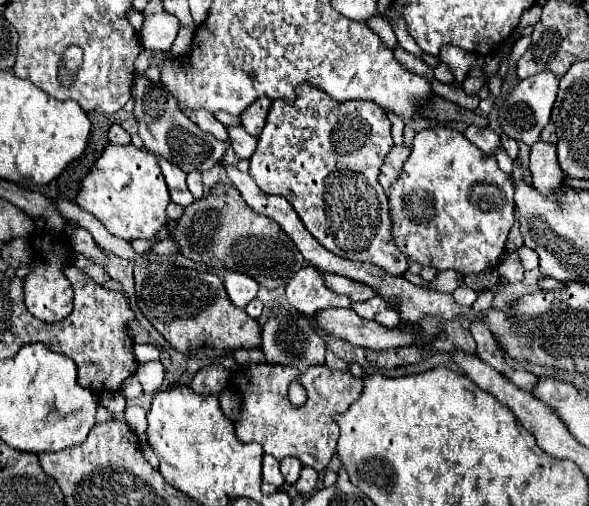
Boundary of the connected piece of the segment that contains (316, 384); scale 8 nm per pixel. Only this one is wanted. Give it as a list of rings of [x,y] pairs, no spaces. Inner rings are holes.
[[[269,363],[251,365],[249,369],[243,369],[231,385],[239,389],[245,403],[241,419],[235,425],[237,437],[245,443],[261,443],[263,451],[279,461],[291,455],[317,471],[327,469],[331,457],[335,455],[339,427],[333,417],[347,411],[363,391],[363,379],[353,377],[349,371],[331,371],[327,365],[311,367],[305,373],[297,373],[293,367]],[[293,379],[299,379],[307,391],[307,401],[301,407],[293,405],[287,395]]]

